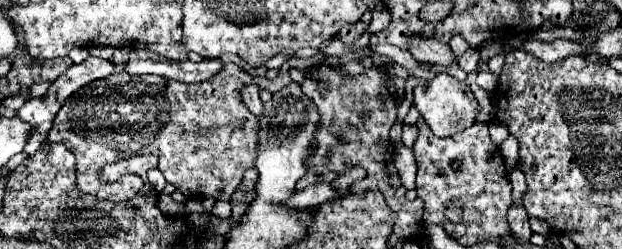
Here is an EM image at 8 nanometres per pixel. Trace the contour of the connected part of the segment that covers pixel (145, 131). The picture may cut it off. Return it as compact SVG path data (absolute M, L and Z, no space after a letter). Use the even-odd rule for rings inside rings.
M226 64L216 76L212 76L210 80L204 80L204 82L198 82L198 84L184 84L184 82L176 82L176 80L168 80L168 78L162 78L162 76L132 76L132 74L126 74L122 68L118 68L112 76L104 78L104 80L96 80L96 82L90 82L86 86L82 86L80 90L76 90L68 100L66 104L60 108L56 120L54 120L54 126L50 128L48 132L48 142L60 142L60 144L66 144L68 150L74 152L76 156L76 174L78 174L78 188L86 194L96 194L98 198L104 198L104 200L126 200L126 192L124 194L114 194L114 192L120 192L118 188L122 186L122 182L118 184L108 184L108 182L102 182L100 178L100 170L102 166L110 164L110 162L118 162L118 160L124 160L124 158L130 158L130 156L138 156L138 154L156 154L158 156L158 170L164 174L166 182L172 184L178 192L182 192L186 198L206 198L206 196L212 196L216 200L230 200L232 192L236 190L236 186L240 184L242 180L242 174L254 166L254 154L256 154L256 146L258 146L258 140L256 140L256 132L258 132L258 118L254 114L250 114L250 110L240 102L240 90L242 86L246 84L256 84L260 88L268 88L272 92L280 90L282 86L288 86L292 80L288 76L288 72L280 72L274 80L268 80L260 74L252 76L244 70L240 70L236 64Z

